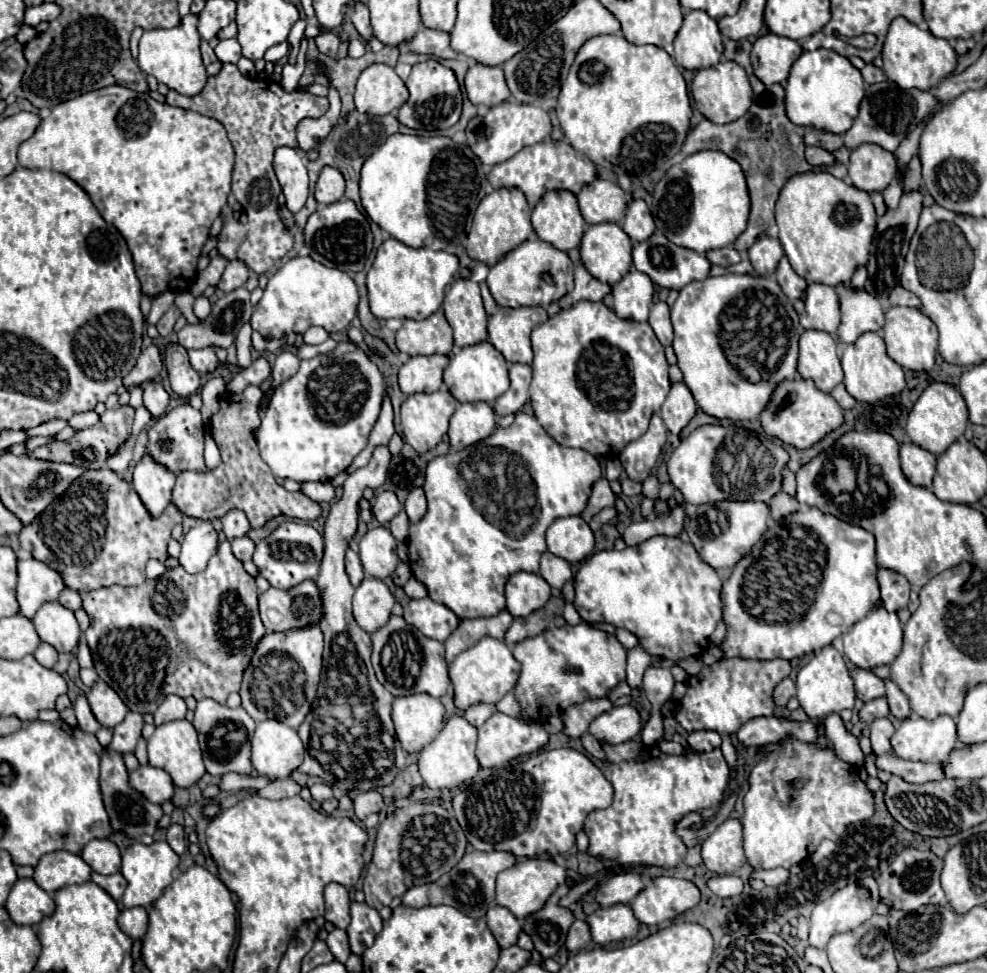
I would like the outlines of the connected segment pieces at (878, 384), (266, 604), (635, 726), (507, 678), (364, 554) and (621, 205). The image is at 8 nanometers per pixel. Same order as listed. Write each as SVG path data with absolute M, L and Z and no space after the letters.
M864 333L854 343L846 345L840 361L842 361L842 369L844 369L846 391L856 401L874 403L874 401L878 401L882 397L896 395L906 387L902 367L894 359L888 357L886 347L884 347L884 339L878 333Z
M302 581L288 591L270 587L260 595L260 619L266 631L286 631L318 623L320 615L322 603L314 581Z
M622 705L622 707L612 707L610 711L602 713L590 723L588 733L596 737L600 743L608 745L618 745L624 741L634 739L642 729L640 715L634 705Z
M482 637L474 647L462 651L450 663L448 673L454 689L454 705L466 711L478 703L498 703L508 691L512 691L520 673L520 663L512 657L512 651L508 645L504 645L504 641Z
M372 527L360 541L360 561L366 573L386 579L394 573L400 559L396 555L396 539L388 527Z
M594 179L576 197L586 223L622 223L626 213L626 193L616 183Z

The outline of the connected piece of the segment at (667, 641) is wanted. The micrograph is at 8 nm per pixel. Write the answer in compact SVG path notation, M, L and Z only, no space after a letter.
M652 537L636 547L622 551L598 551L586 557L574 575L574 605L586 623L610 623L620 629L628 629L640 641L640 647L652 657L686 659L702 655L708 647L708 637L722 621L720 601L722 581L718 573L706 565L690 543L682 543L678 537Z

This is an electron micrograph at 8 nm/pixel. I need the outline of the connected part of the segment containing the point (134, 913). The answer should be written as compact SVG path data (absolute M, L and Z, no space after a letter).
M144 907L124 909L118 917L118 925L128 937L132 937L132 939L142 937L146 933L146 927L148 927L148 913Z

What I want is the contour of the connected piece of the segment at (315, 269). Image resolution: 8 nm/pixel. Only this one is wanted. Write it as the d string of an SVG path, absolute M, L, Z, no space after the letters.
M292 257L270 277L262 299L254 305L250 325L270 341L290 333L304 335L314 325L324 327L328 333L344 331L356 317L358 299L356 283L348 273L324 267L312 257Z

